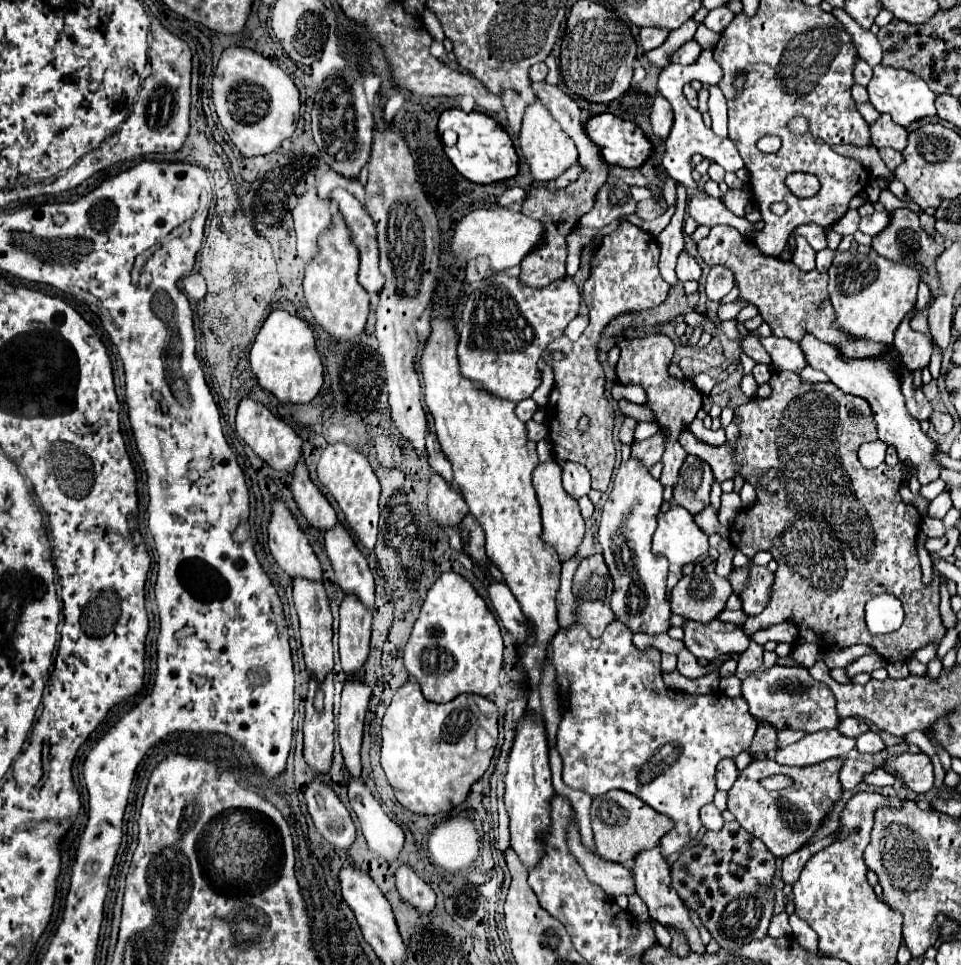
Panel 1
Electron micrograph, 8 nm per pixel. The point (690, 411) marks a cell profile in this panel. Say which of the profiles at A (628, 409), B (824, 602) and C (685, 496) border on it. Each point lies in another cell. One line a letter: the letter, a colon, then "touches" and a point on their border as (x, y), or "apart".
A: touches (652, 411)
B: touches (679, 442)
C: touches (679, 470)

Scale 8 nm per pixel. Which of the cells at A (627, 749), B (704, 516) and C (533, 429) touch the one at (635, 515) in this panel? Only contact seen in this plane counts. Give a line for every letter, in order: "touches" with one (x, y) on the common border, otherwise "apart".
A: touches (625, 625)
B: apart
C: apart

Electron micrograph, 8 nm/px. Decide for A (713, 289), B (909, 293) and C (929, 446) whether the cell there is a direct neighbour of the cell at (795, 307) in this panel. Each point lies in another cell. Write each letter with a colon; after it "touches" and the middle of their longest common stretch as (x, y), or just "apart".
A: touches (729, 270)
B: touches (841, 328)
C: touches (840, 352)

